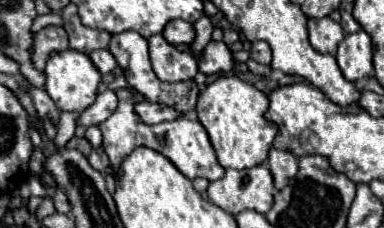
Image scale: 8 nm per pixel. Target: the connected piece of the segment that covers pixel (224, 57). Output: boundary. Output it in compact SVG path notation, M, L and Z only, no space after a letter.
M210 41L198 59L198 69L206 75L214 73L228 73L236 65L236 59L232 51L222 43L222 41Z

